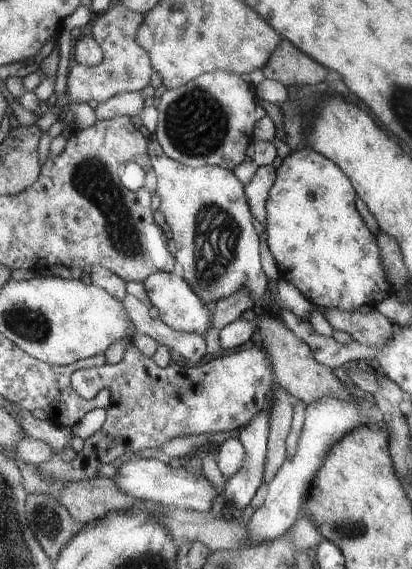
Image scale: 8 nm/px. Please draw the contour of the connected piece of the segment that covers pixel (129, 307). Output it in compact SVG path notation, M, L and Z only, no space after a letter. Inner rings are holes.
M127 293L122 305L134 322L137 335L148 334L159 345L168 346L175 355L184 362L197 364L207 354L206 340L202 334L184 333L169 328L163 321L155 320L147 315L149 304L141 302L137 297Z

